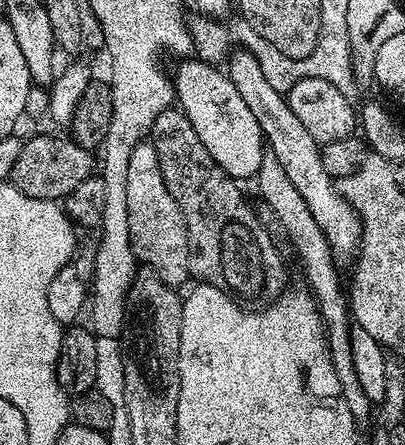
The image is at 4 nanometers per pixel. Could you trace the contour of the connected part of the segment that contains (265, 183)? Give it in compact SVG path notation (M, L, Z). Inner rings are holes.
M273 150L263 151L262 164L258 168L256 177L258 192L262 200L274 211L276 219L282 223L291 242L298 247L298 256L302 259L302 266L306 270L305 283L318 304L318 310L322 314L322 323L326 326L326 341L330 347L332 366L336 366L342 397L354 415L354 422L359 426L365 426L370 420L371 400L365 394L363 386L356 376L356 369L352 362L352 342L350 341L350 329L352 327L352 313L348 303L348 292L344 287L344 280L338 277L338 268L334 265L335 253L331 252L329 242L324 238L320 226L316 226L316 218L312 218L312 210L308 210L308 202L300 198L300 190L288 176L280 158Z

